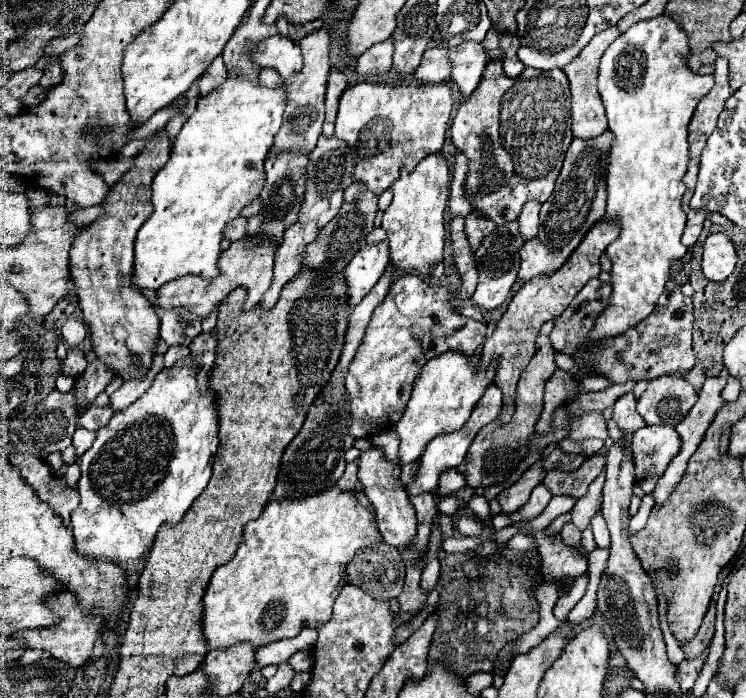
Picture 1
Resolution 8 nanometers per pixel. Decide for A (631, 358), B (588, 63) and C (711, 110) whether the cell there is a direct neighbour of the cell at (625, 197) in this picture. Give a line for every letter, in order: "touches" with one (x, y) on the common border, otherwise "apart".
A: touches (637, 323)
B: touches (597, 82)
C: touches (687, 132)

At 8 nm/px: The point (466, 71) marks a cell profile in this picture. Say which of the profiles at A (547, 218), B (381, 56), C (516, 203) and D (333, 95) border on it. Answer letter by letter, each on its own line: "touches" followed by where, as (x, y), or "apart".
A: apart
B: apart
C: touches (479, 81)
D: apart

